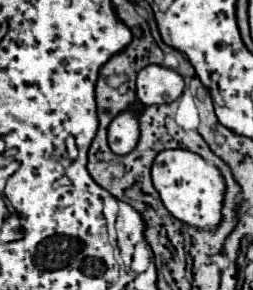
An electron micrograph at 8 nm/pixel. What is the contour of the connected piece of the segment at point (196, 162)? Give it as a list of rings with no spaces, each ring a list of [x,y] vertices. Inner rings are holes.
[[[162,150],[154,158],[154,188],[158,190],[164,206],[178,220],[196,228],[212,228],[220,224],[220,208],[224,196],[224,182],[212,164],[190,150]],[[168,180],[168,182],[166,182]]]

